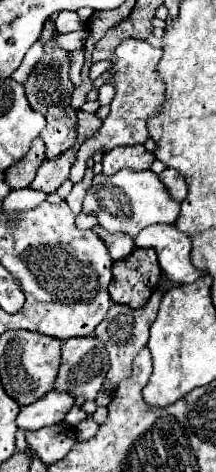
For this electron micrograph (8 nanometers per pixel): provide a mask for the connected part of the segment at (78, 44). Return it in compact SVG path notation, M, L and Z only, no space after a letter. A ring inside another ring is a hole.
M82 28L82 30L72 32L72 34L66 34L66 36L56 34L54 40L56 40L56 46L64 48L66 52L72 52L72 50L76 50L76 48L82 48L84 42L86 42L86 38L88 38L88 30Z

